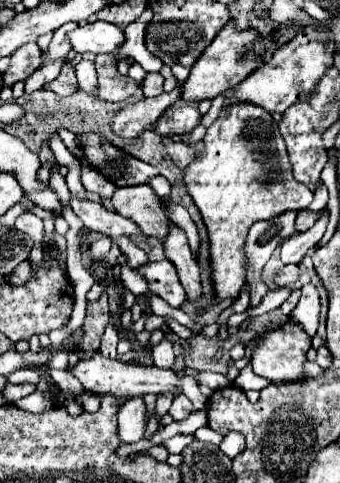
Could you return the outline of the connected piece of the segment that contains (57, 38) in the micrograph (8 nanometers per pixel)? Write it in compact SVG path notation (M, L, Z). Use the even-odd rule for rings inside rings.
M64 24L62 28L58 28L58 30L54 32L52 42L48 44L46 52L42 52L42 62L40 62L40 66L44 66L46 62L54 62L54 60L66 58L66 54L70 52L70 42L68 42L68 38L66 38L66 32L70 32L70 30L74 30L74 28L76 28L76 24Z

